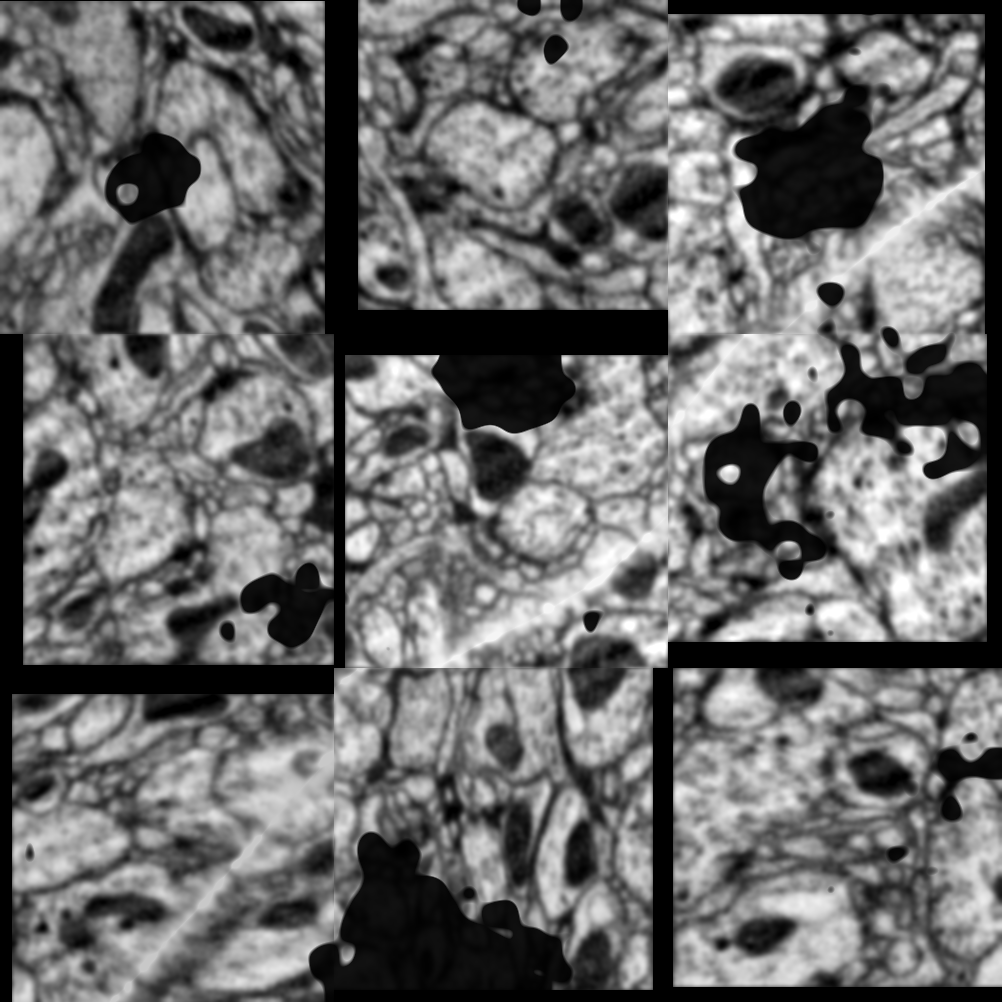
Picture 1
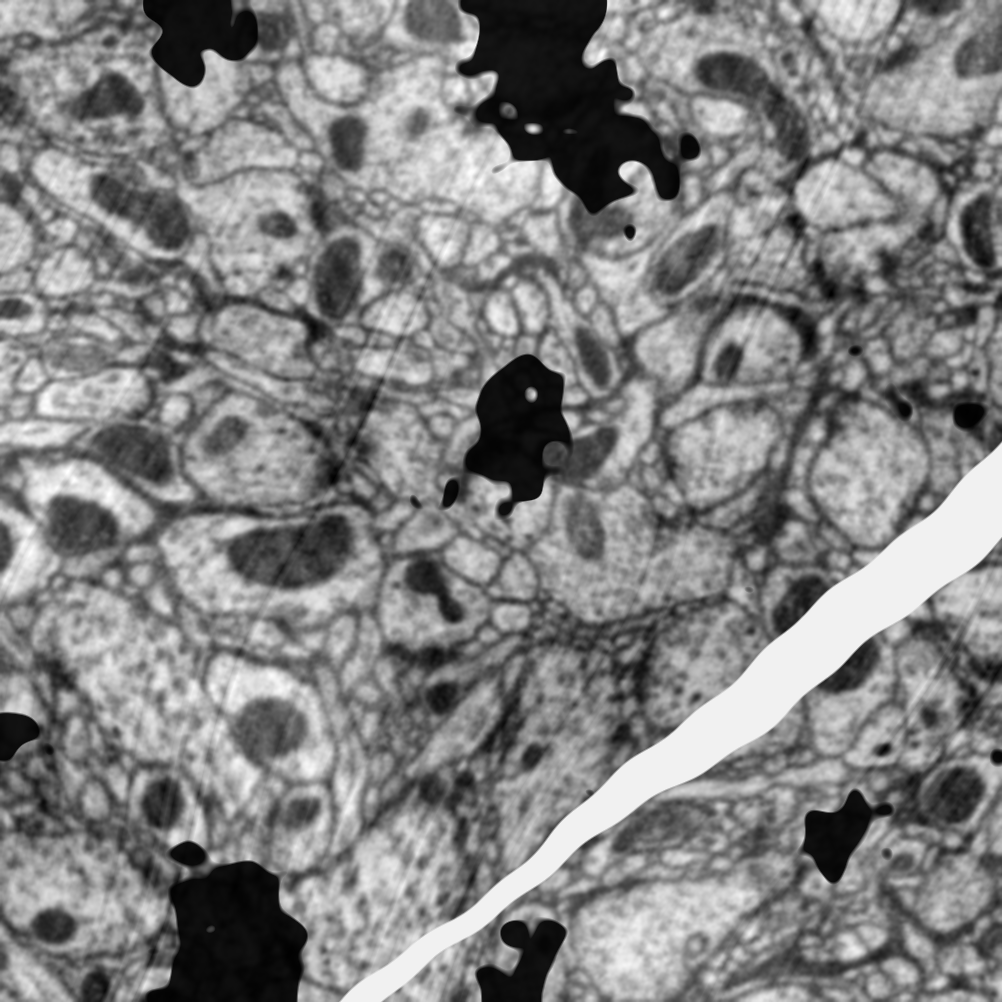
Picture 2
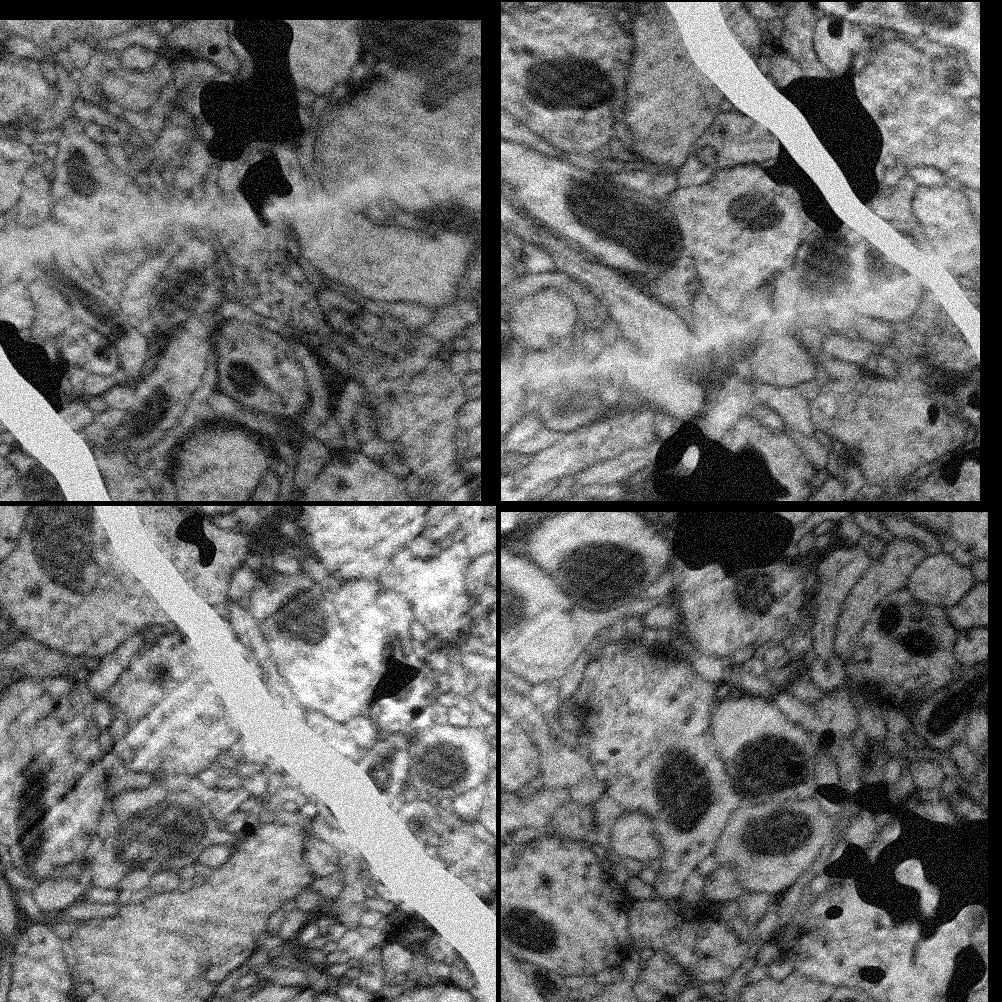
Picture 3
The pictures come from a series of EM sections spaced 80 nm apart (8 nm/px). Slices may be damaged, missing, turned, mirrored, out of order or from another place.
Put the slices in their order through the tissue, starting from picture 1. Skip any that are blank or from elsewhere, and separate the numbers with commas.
1, 2, 3

